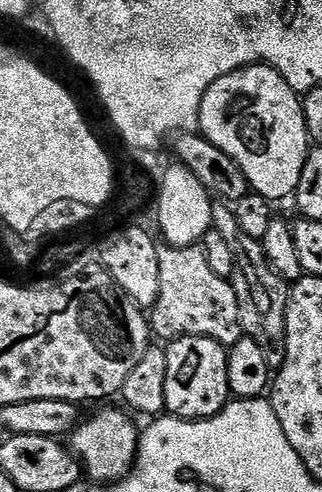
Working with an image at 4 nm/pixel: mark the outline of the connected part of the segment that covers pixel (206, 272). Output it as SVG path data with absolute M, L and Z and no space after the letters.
M161 243L157 250L159 299L151 310L152 336L161 343L177 341L180 337L206 337L226 347L239 343L243 334L239 299L233 290L233 282L211 271L204 248L174 249L171 245Z

